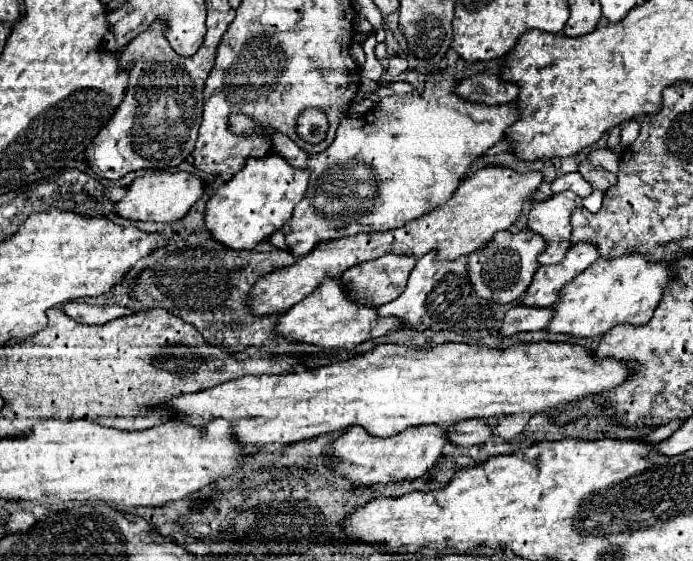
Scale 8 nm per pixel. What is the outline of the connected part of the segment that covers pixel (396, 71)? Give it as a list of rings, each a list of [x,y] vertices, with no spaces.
[[[394,56],[394,58],[388,60],[388,68],[386,71],[388,71],[388,74],[392,77],[397,77],[400,76],[406,68],[408,68],[408,62],[406,62],[404,58],[400,58],[400,56]]]

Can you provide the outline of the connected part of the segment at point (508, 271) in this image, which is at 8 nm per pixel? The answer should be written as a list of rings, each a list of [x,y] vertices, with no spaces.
[[[528,230],[522,232],[500,232],[492,236],[492,242],[488,246],[472,252],[468,256],[468,278],[472,282],[472,288],[478,298],[496,302],[496,304],[508,304],[518,300],[526,288],[530,286],[534,272],[538,270],[538,254],[544,252],[546,242]]]

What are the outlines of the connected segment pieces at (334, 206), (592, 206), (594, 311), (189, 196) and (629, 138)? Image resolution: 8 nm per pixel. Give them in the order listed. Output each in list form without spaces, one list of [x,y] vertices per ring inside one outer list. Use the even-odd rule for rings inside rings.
[[[442,78],[442,82],[426,82],[426,88],[424,88],[422,94],[418,94],[418,92],[414,90],[414,92],[404,94],[404,96],[398,96],[398,94],[386,96],[386,98],[382,98],[382,100],[374,106],[374,110],[368,112],[368,114],[364,114],[364,116],[360,116],[360,118],[348,118],[348,116],[346,116],[346,118],[340,122],[338,134],[336,134],[334,142],[330,144],[330,148],[324,150],[324,152],[320,152],[320,154],[314,154],[314,156],[302,152],[302,150],[300,150],[286,134],[282,134],[282,132],[276,132],[276,130],[270,130],[270,128],[262,130],[266,136],[270,136],[270,142],[272,142],[272,148],[270,148],[270,150],[272,150],[274,154],[280,154],[282,158],[286,158],[286,162],[290,162],[290,166],[294,166],[294,168],[298,168],[298,170],[310,170],[308,190],[306,190],[302,202],[294,208],[294,214],[292,214],[292,218],[290,218],[290,224],[292,224],[292,226],[286,224],[286,226],[282,228],[282,234],[284,234],[284,238],[286,238],[286,248],[288,248],[292,254],[296,254],[296,256],[306,256],[306,254],[308,254],[316,244],[320,244],[322,240],[334,240],[334,238],[354,236],[354,234],[360,234],[360,232],[384,232],[384,230],[392,230],[392,228],[404,226],[404,222],[410,222],[410,220],[414,220],[414,218],[420,218],[420,216],[428,214],[428,210],[434,210],[436,206],[444,204],[444,202],[454,194],[456,186],[460,184],[460,180],[464,178],[464,174],[468,172],[468,168],[474,164],[474,160],[480,158],[480,156],[482,156],[490,146],[494,146],[498,140],[502,140],[502,138],[504,138],[504,130],[506,130],[508,126],[512,126],[512,122],[516,122],[516,118],[518,118],[518,112],[516,112],[516,106],[514,106],[514,104],[504,104],[504,106],[468,104],[466,100],[458,98],[456,94],[452,94],[452,88],[454,88],[454,82],[444,82],[444,78]]]
[[[594,190],[590,196],[586,196],[582,200],[582,206],[586,206],[586,210],[590,210],[590,212],[596,212],[600,208],[600,204],[602,204],[602,196],[604,194],[600,190]]]
[[[636,252],[614,260],[598,258],[592,266],[588,266],[588,270],[584,270],[584,274],[560,290],[560,298],[556,304],[552,304],[554,316],[546,330],[552,334],[592,338],[606,334],[618,324],[646,324],[652,318],[664,288],[668,286],[668,278],[674,278],[668,264],[670,262],[648,262],[642,258],[642,254]]]
[[[148,170],[144,176],[136,178],[126,196],[114,204],[114,212],[120,218],[128,220],[152,220],[152,222],[174,222],[188,214],[188,210],[198,202],[204,192],[204,184],[200,178],[188,172],[162,172]]]
[[[630,120],[628,124],[622,126],[622,146],[630,146],[630,142],[634,142],[640,134],[640,126],[636,120]]]

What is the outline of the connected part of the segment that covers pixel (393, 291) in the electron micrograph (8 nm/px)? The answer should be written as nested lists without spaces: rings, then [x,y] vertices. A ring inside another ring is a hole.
[[[386,254],[386,256],[380,256],[376,260],[370,260],[370,262],[364,262],[360,266],[352,266],[348,268],[344,274],[342,274],[342,284],[344,284],[344,290],[348,292],[348,296],[354,300],[354,302],[360,302],[360,304],[366,304],[366,306],[372,306],[372,308],[380,308],[382,304],[388,304],[392,300],[396,300],[402,292],[404,292],[404,286],[406,286],[406,280],[412,272],[416,264],[416,258],[412,256],[396,256],[396,254]]]

